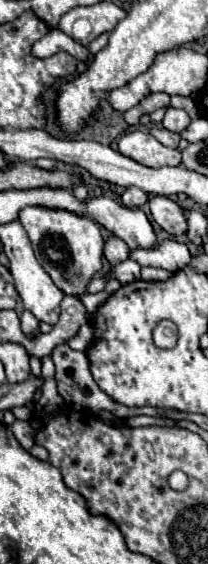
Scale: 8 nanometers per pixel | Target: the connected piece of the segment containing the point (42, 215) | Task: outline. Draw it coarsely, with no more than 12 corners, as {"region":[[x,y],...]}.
{"region":[[25,206],[19,222],[39,264],[69,296],[101,270],[89,216]]}

